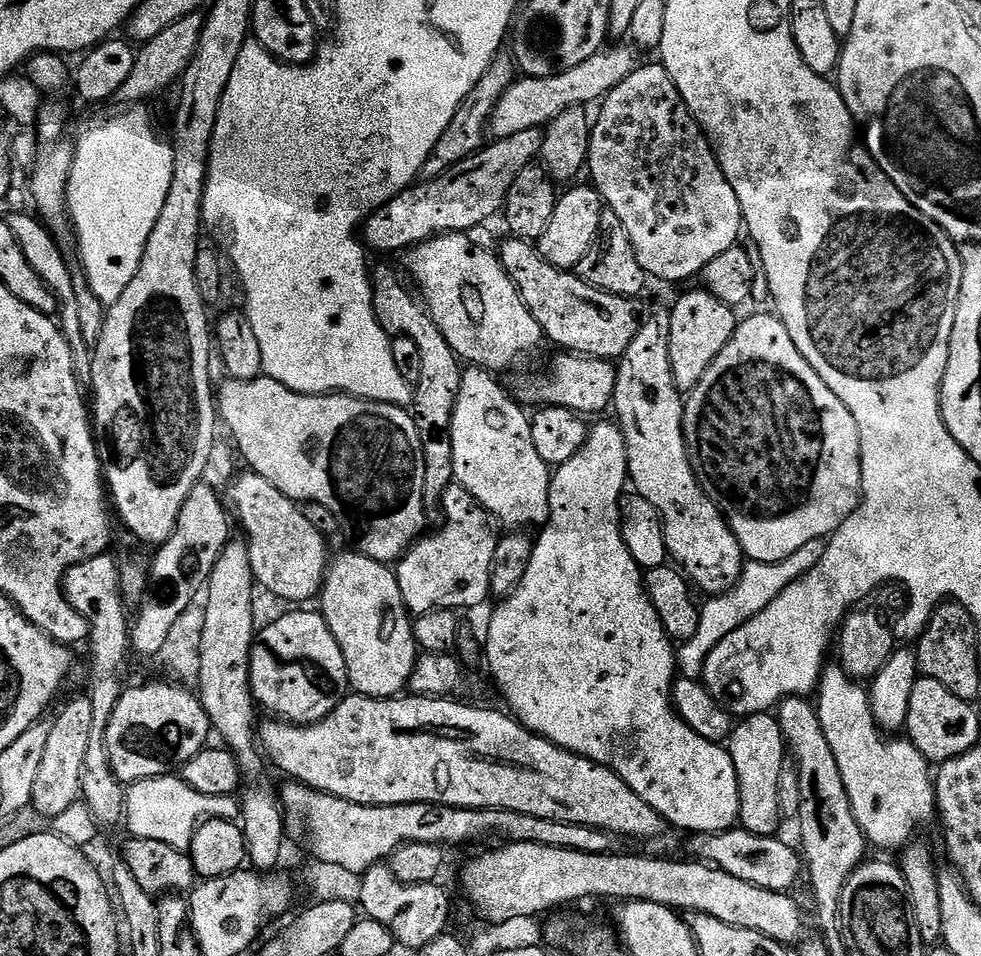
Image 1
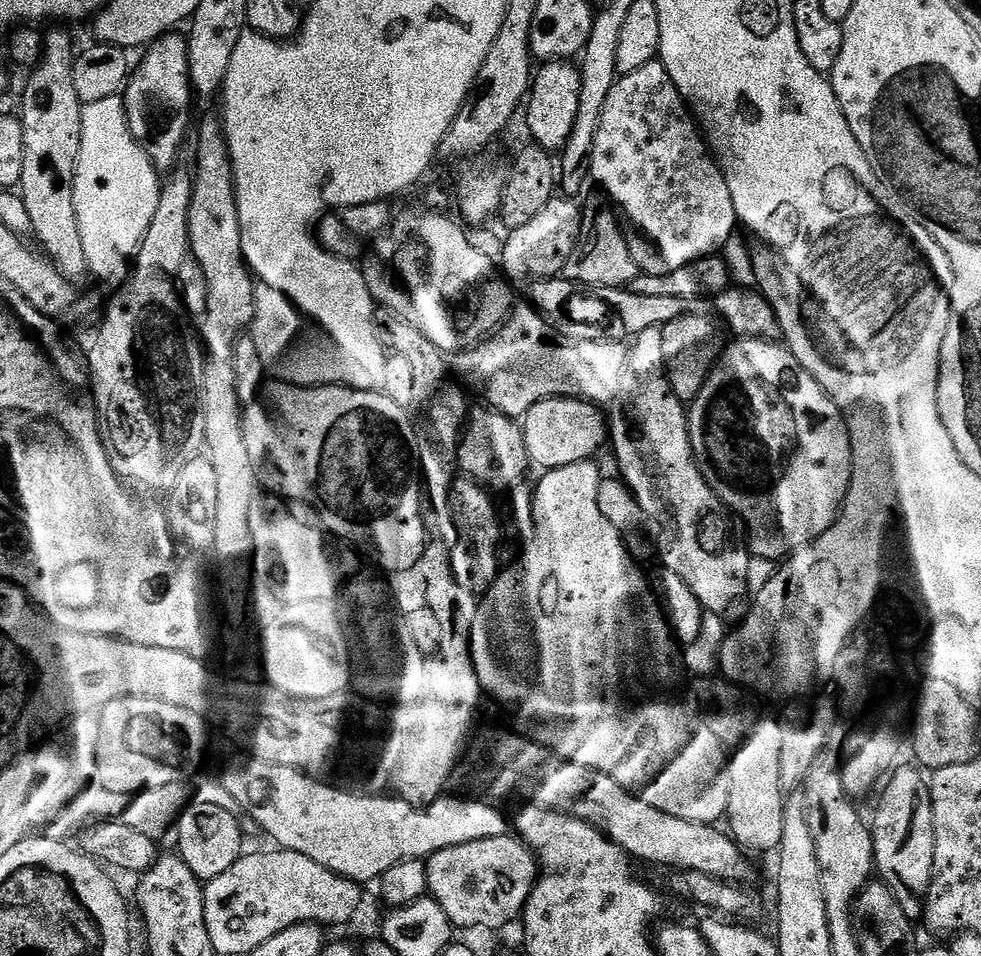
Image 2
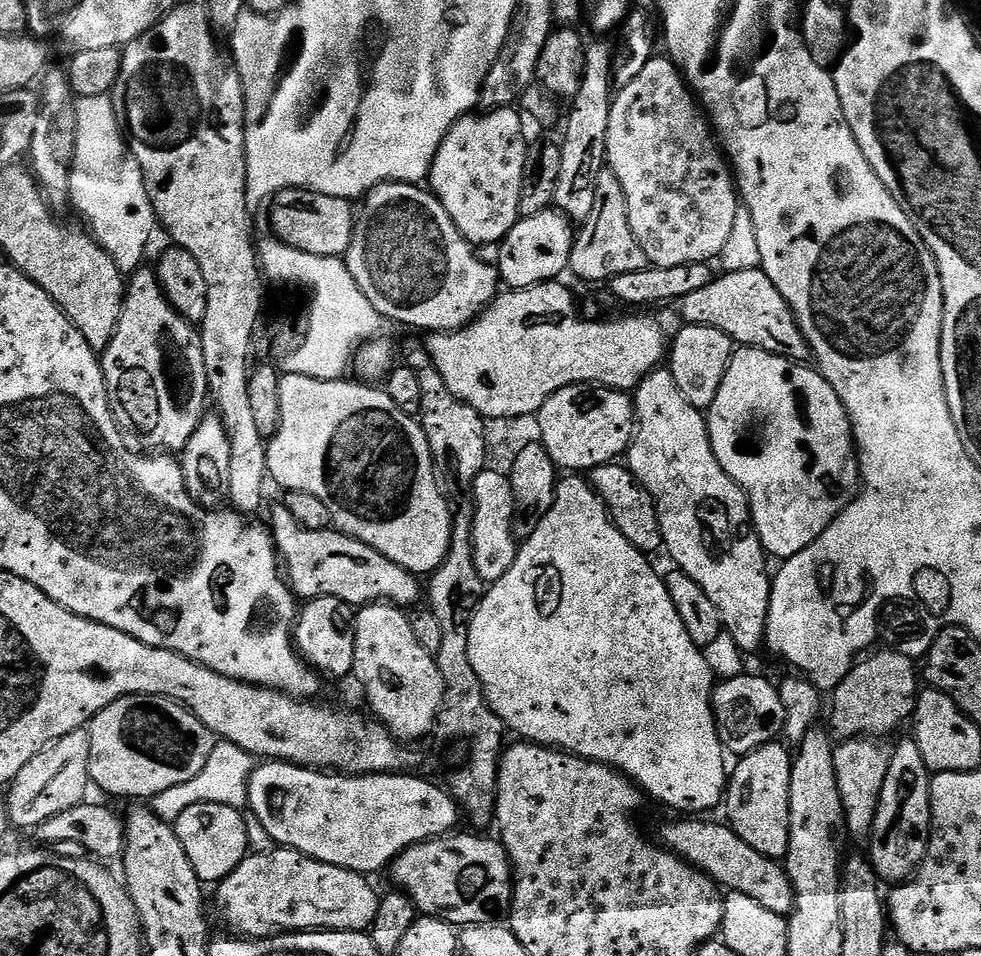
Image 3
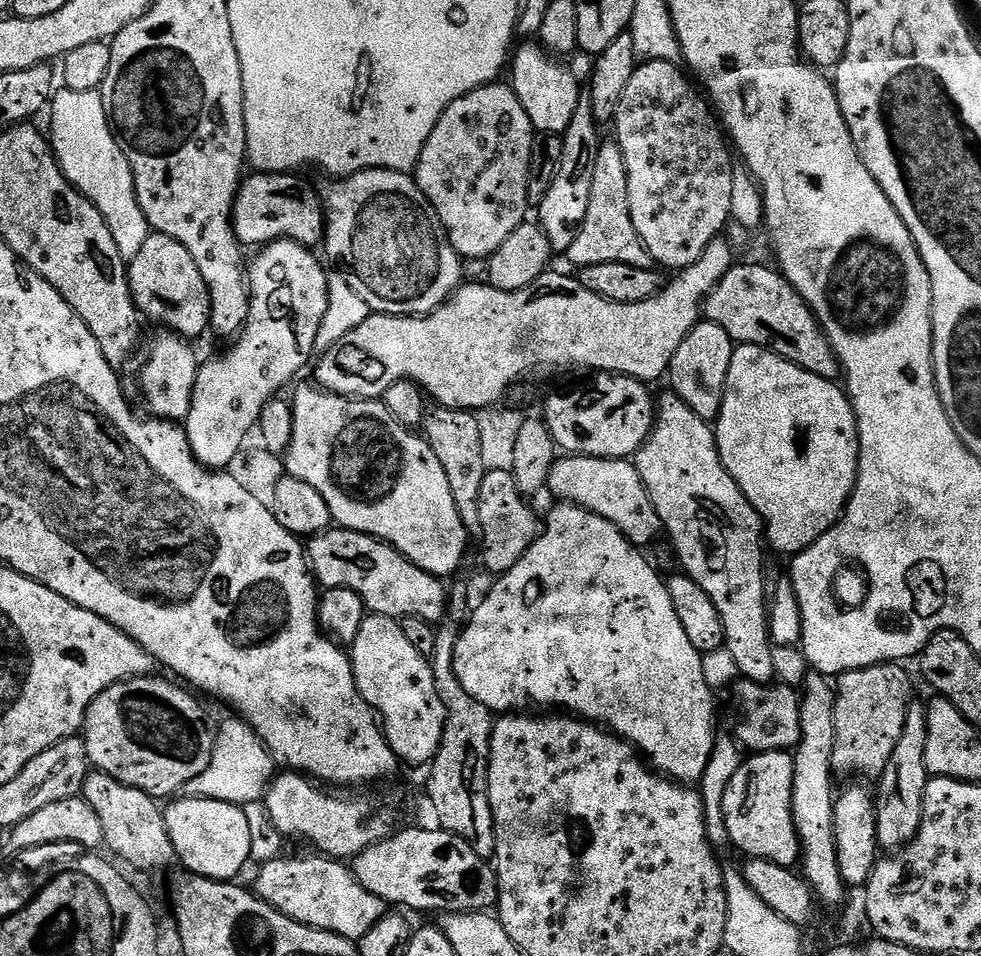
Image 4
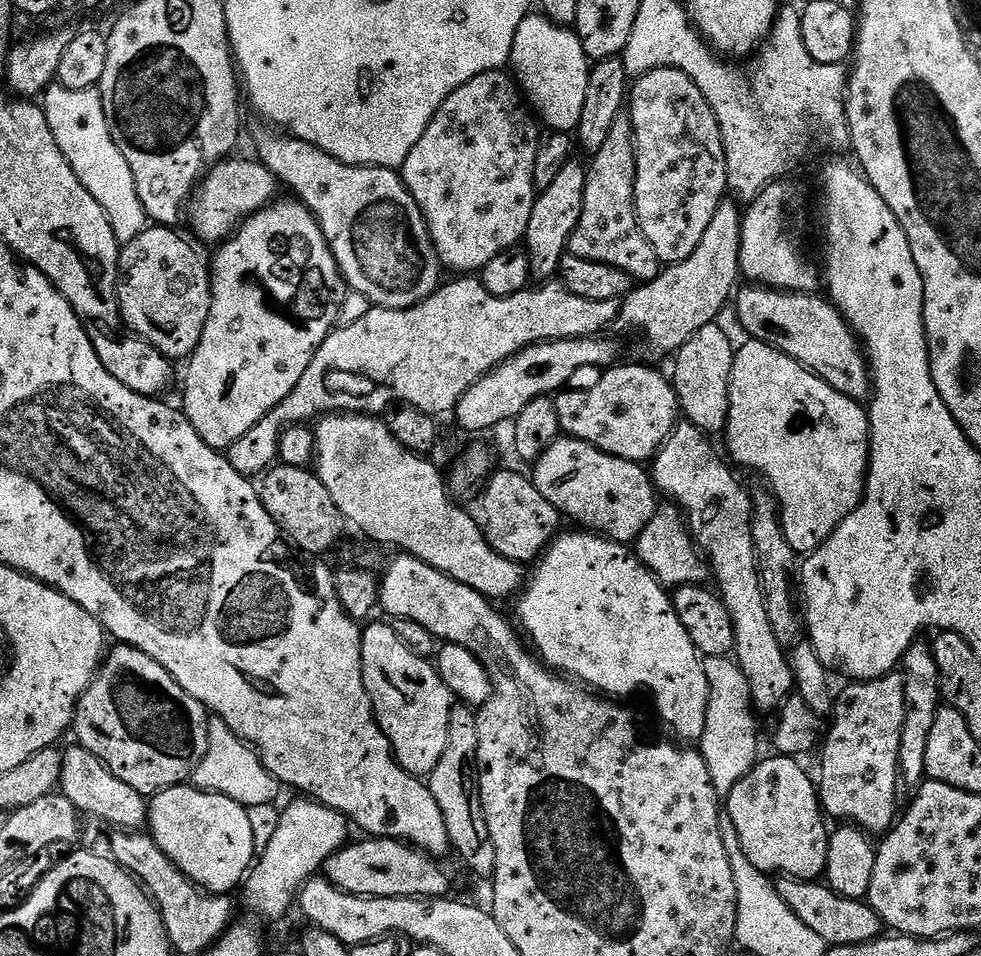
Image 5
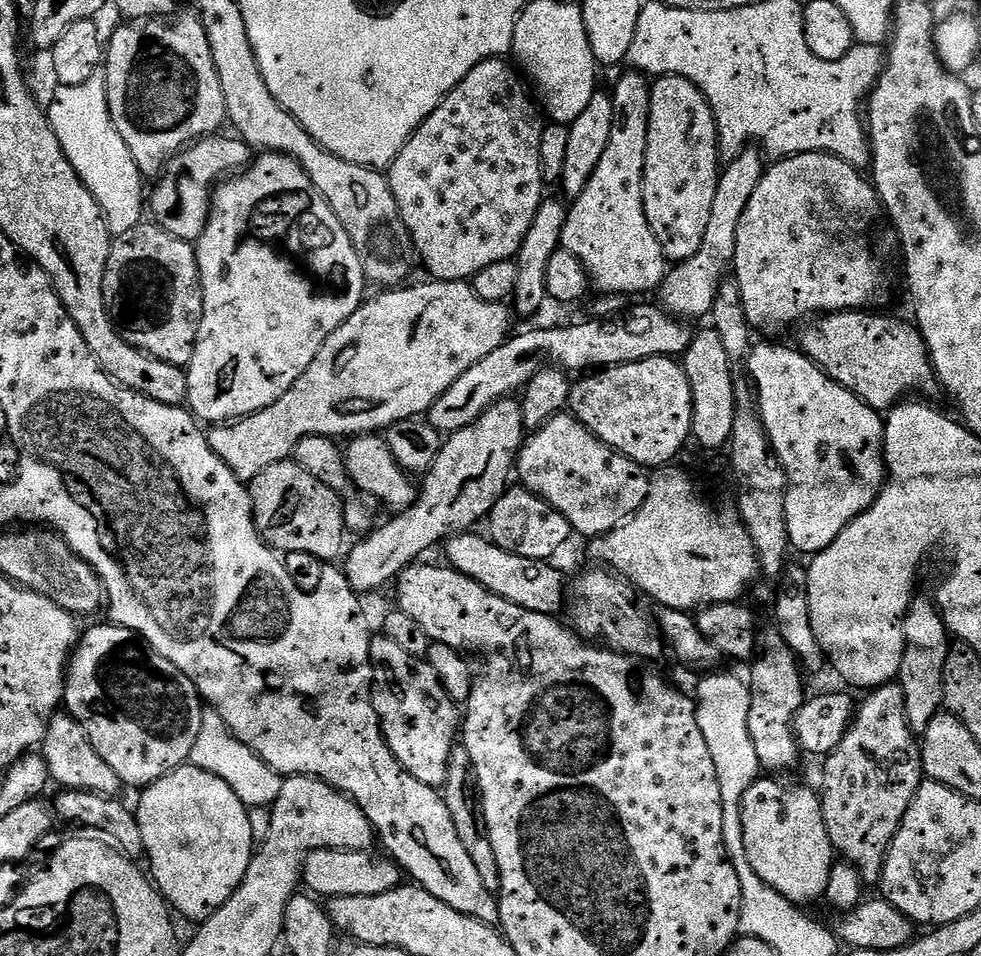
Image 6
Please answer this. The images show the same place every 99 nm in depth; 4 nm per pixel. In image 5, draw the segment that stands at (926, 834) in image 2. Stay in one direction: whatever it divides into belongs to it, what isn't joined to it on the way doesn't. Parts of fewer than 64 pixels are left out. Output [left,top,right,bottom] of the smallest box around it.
[899,642,940,786]

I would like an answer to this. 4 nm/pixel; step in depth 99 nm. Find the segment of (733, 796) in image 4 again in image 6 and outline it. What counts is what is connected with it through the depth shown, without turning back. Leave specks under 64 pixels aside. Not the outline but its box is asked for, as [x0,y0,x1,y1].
[742,778,834,906]

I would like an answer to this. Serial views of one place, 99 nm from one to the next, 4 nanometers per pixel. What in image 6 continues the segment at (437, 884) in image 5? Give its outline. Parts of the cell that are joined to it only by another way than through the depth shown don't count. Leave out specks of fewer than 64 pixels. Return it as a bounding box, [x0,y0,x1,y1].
[303,848,402,898]

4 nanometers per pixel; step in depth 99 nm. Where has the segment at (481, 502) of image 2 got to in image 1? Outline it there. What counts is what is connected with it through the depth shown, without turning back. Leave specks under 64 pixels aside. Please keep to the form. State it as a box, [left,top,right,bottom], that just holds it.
[394,482,498,617]

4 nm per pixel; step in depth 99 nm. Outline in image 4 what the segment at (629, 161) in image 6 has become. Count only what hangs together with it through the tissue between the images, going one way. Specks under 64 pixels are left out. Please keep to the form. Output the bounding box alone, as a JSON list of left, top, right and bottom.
[566,139,653,269]

